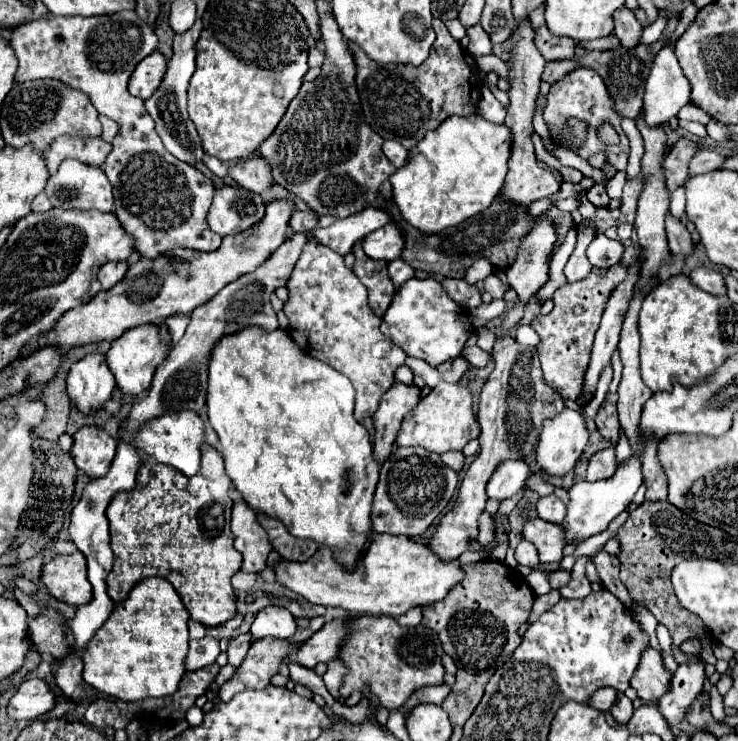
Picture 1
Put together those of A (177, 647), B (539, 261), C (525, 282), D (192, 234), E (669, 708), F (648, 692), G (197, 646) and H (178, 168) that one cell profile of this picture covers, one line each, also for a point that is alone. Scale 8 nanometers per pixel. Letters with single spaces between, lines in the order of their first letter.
A
B C
D H
E
F
G

